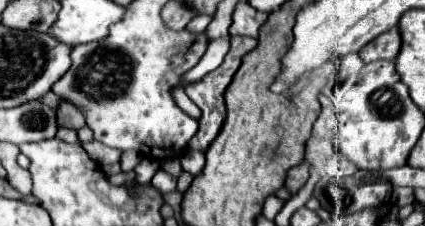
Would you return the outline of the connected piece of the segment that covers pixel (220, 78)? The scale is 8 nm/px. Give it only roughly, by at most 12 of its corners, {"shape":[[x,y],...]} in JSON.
{"shape":[[231,36],[223,64],[185,86],[201,108],[191,150],[205,152],[225,120],[225,94],[255,38]]}

